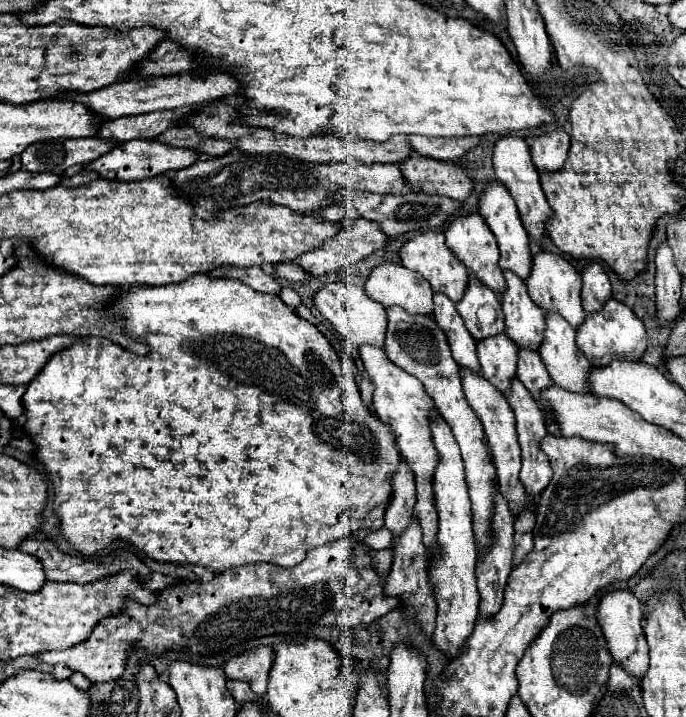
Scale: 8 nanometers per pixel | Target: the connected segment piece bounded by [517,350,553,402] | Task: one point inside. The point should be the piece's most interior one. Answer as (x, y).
(531, 371)

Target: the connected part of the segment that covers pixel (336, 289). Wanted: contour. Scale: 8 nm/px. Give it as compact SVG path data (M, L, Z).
M349 282L325 284L315 294L315 308L337 328L337 332L349 342L351 348L359 350L363 344L373 344L377 348L383 348L387 330L387 312L381 304L369 300L369 296L365 296L365 290L361 286Z

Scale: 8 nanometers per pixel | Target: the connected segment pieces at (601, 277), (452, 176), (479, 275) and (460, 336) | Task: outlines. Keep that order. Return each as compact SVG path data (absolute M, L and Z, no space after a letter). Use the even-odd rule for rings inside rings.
M589 264L583 270L581 278L583 278L583 290L581 290L583 308L585 312L597 312L597 308L601 308L605 300L611 300L609 278L599 264Z
M413 154L399 164L405 180L413 186L419 186L425 194L449 196L453 200L465 200L473 190L473 180L465 174L463 168L433 160L421 154Z
M479 214L459 216L457 220L453 220L449 230L445 232L445 238L447 238L447 248L457 256L457 260L461 260L465 264L465 268L471 272L473 278L477 278L479 282L483 282L487 288L491 288L497 294L505 292L505 278L503 278L503 272L497 264L499 262L497 240Z
M435 294L433 302L435 302L433 318L437 320L439 328L447 336L447 342L453 352L453 360L461 368L469 368L473 372L479 372L479 360L475 354L475 340L467 332L461 316L455 310L455 304L445 294Z

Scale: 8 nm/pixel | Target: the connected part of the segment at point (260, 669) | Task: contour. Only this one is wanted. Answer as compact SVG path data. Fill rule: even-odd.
M259 646L255 650L245 652L241 658L231 658L225 664L227 680L245 680L253 692L267 692L267 678L273 666L273 650Z

